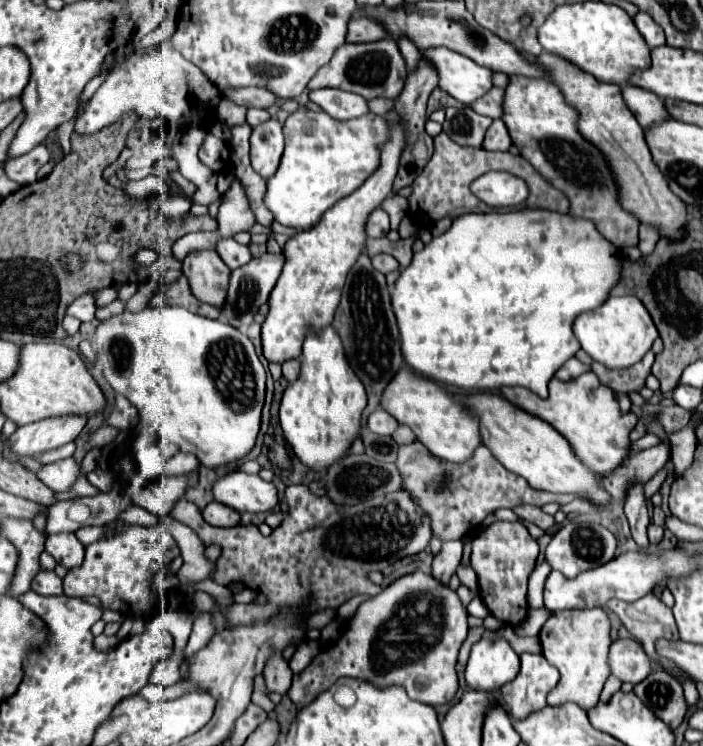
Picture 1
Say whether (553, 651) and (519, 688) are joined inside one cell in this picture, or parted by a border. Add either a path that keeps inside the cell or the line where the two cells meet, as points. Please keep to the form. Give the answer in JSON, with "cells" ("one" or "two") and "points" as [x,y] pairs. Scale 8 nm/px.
{"cells":"two","points":[[542,653],[547,662],[554,666],[560,674],[559,682],[557,682],[555,688],[547,696],[546,701],[548,705]]}

